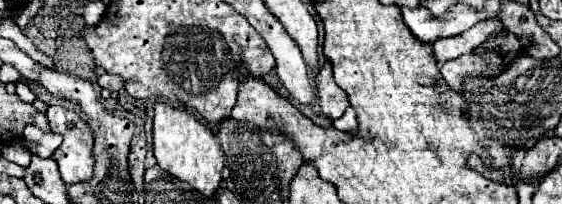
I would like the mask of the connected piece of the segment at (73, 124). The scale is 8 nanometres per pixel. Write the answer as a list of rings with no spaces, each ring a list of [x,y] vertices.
[[[50,105],[46,117],[50,129],[64,137],[64,143],[54,153],[54,161],[60,167],[62,181],[66,185],[88,181],[94,173],[92,129],[88,129],[88,123],[78,113],[64,107]]]

